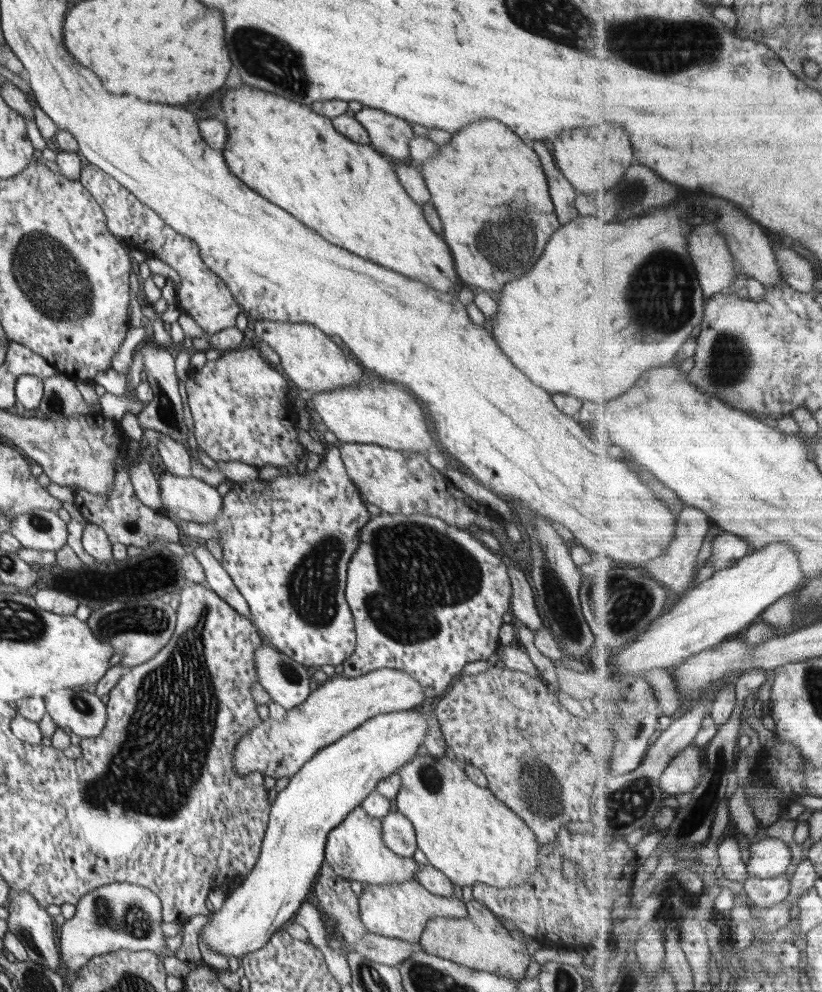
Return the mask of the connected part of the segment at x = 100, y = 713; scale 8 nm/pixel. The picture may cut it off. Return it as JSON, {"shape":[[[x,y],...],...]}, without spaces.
{"shape":[[[60,688],[54,692],[49,692],[42,696],[44,699],[47,713],[54,719],[59,727],[70,728],[74,734],[81,738],[99,736],[107,723],[107,708],[100,697],[86,690],[78,688]]]}

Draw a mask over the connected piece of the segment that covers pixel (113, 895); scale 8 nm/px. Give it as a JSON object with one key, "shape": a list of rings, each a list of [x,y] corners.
{"shape":[[[111,883],[102,886],[101,888],[94,889],[76,905],[76,912],[70,920],[64,920],[62,928],[60,928],[60,939],[58,935],[58,952],[61,952],[61,968],[65,976],[73,975],[80,970],[86,963],[94,956],[106,955],[110,952],[125,949],[126,951],[139,952],[151,951],[156,956],[166,950],[166,938],[164,932],[160,928],[162,923],[162,906],[158,899],[158,895],[150,890],[128,883]]]}

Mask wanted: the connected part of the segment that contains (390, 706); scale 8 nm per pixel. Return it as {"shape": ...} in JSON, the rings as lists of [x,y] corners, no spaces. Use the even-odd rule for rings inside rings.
{"shape":[[[379,668],[352,679],[333,676],[320,683],[318,689],[312,691],[300,706],[287,710],[282,722],[269,717],[242,736],[233,754],[233,769],[241,775],[260,771],[275,779],[292,777],[319,750],[334,744],[374,716],[422,709],[431,701],[418,680],[396,669]]]}

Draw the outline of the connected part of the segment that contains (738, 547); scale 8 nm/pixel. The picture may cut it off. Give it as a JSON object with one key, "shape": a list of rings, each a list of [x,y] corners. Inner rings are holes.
{"shape":[[[724,531],[716,536],[710,558],[715,563],[716,570],[719,571],[734,566],[735,562],[754,553],[755,548],[744,537]]]}

